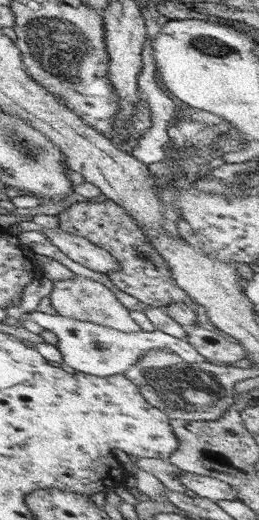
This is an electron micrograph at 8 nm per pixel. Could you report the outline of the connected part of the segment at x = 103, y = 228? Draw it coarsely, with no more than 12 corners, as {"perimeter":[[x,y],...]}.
{"perimeter":[[112,200],[74,202],[58,217],[114,257],[118,290],[146,305],[194,301],[144,232]]}

